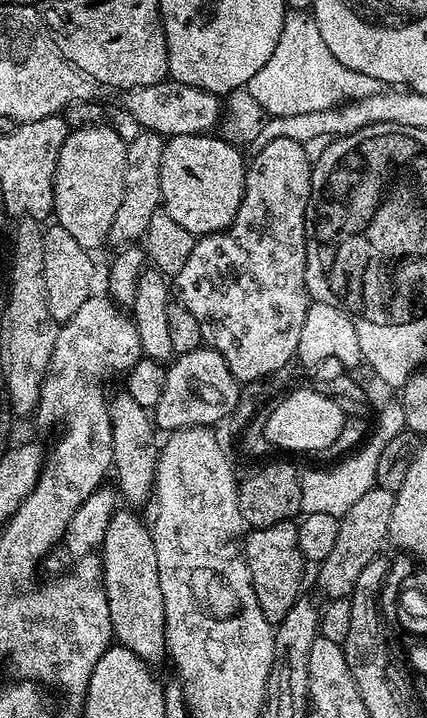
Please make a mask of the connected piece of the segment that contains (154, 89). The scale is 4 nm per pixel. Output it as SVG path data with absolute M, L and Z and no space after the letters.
M165 78L154 86L138 86L123 93L124 108L140 123L141 129L157 132L165 138L182 134L208 134L221 123L222 100L213 92L198 90L194 86L180 84L171 78Z

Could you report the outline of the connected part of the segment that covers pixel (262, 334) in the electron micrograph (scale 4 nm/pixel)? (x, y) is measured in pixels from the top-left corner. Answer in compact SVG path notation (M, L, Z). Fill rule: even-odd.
M274 138L274 142L266 142L266 146L256 148L256 157L247 161L248 173L244 179L244 197L238 206L238 214L234 214L234 222L227 232L215 232L209 236L201 236L196 241L194 250L190 250L190 258L186 266L174 277L174 292L179 303L184 305L198 321L198 330L202 330L202 341L207 347L214 349L226 362L230 374L241 385L266 378L274 374L274 370L282 370L282 366L292 364L298 350L298 337L302 334L302 325L306 323L306 310L310 303L306 286L306 206L312 197L312 166L304 145L294 142L294 138Z

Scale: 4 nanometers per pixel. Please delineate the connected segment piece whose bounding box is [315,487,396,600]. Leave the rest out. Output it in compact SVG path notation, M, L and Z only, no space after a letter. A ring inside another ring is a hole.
M371 488L346 510L346 514L340 517L338 526L338 539L330 549L330 555L315 569L316 584L320 592L328 600L343 600L351 597L354 590L354 582L362 574L362 569L371 562L375 556L381 555L383 544L388 540L388 523L390 514L394 510L395 492Z

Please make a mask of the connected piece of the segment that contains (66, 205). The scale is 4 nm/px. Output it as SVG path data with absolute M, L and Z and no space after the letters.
M101 122L98 124L89 124L86 128L73 128L69 131L66 142L62 146L62 150L58 154L58 166L54 174L54 182L52 189L54 190L54 202L52 210L54 213L55 223L62 226L62 230L67 230L68 233L77 240L78 246L89 250L97 250L96 248L105 247L108 244L108 235L114 226L114 214L118 214L118 206L122 206L122 194L124 193L124 179L126 178L126 140L125 137L120 137L112 128L107 128L107 123Z

